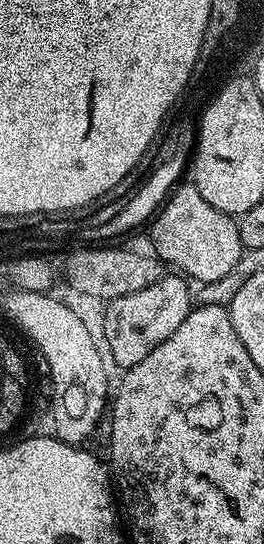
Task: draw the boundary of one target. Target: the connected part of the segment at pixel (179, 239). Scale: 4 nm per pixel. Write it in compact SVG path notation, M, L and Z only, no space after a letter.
M181 182L173 188L171 195L152 217L152 224L149 240L153 243L152 251L157 259L162 265L169 267L170 264L173 267L170 269L184 274L190 281L202 285L238 271L237 263L241 260L243 249L237 220L215 210L215 206L211 206L211 202L207 202L207 198L203 198L191 182Z

